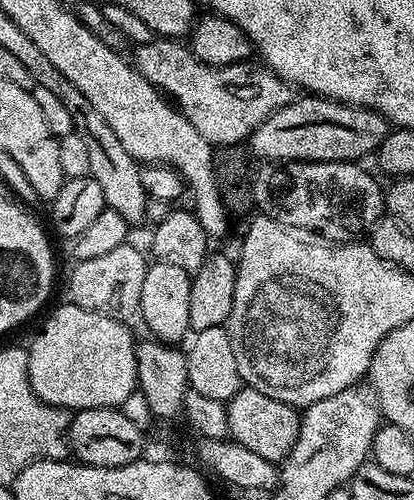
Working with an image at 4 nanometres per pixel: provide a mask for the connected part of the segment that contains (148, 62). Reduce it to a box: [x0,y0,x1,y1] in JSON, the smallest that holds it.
[132,36,295,148]

